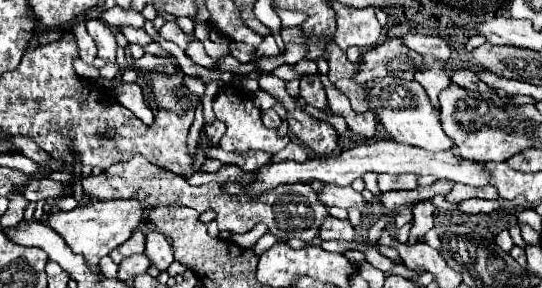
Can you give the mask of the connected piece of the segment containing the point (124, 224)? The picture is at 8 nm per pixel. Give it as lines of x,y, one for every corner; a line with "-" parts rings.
136,197
130,199
94,199
86,207
76,207
72,211
60,211
60,213
50,213
46,207
48,219
44,221
52,229
56,229
64,241
72,247
74,253
82,253
86,261
96,267
100,257
108,255
114,247
122,245
124,241
130,239
130,235
138,229
138,225
144,221
146,209
142,207
142,201

